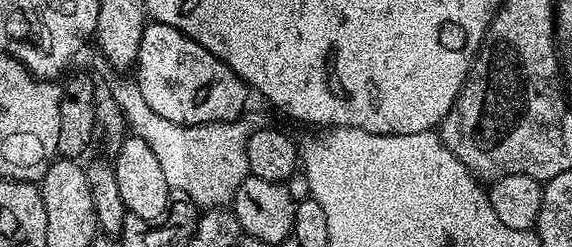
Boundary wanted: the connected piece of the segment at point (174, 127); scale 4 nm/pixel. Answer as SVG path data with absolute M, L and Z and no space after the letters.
M112 68L106 71L103 80L111 88L123 112L126 127L131 131L132 137L143 140L143 144L155 152L155 157L163 168L163 176L167 176L169 187L185 192L201 208L221 208L232 203L239 184L250 177L247 140L254 130L266 129L264 116L246 113L231 122L208 122L198 126L175 124L171 120L163 120L163 116L155 116L155 112L147 108L143 92L139 92L132 77L122 76Z

